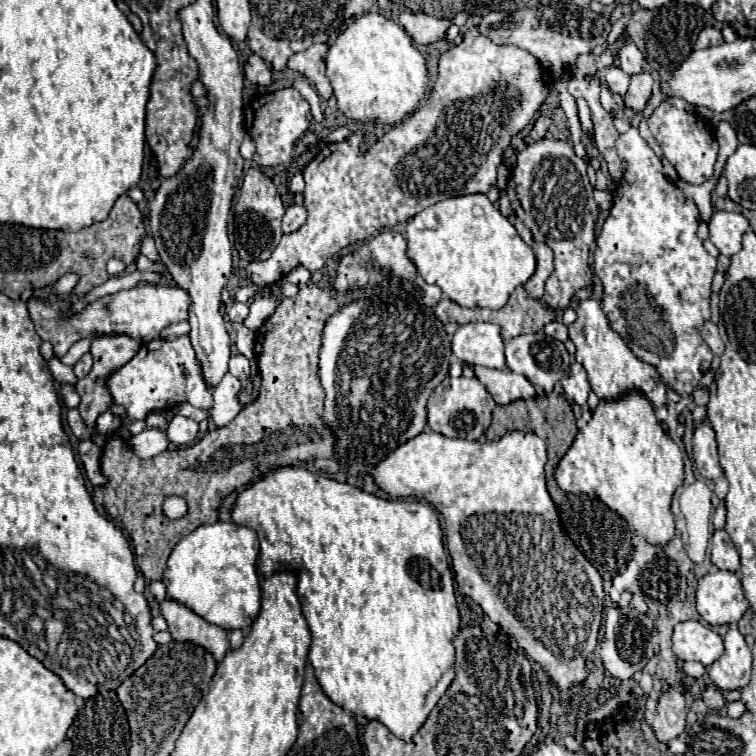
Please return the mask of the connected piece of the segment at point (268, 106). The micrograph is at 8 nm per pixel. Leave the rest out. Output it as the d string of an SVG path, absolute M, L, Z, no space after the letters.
M285 87L279 91L273 91L261 101L251 103L245 107L245 127L251 139L255 141L255 155L253 161L261 167L275 167L275 165L285 165L291 161L291 151L293 151L293 141L297 141L311 125L311 111L309 103L293 89Z

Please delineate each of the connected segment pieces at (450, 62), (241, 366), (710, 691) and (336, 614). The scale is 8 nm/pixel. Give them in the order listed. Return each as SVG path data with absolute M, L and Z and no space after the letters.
M477 25L467 27L461 35L461 41L441 55L437 85L433 85L423 109L417 109L407 121L393 125L391 131L379 137L365 155L359 155L359 149L351 147L349 139L345 139L341 143L326 145L303 169L307 183L303 193L305 207L309 211L307 223L299 231L283 235L281 243L267 261L249 263L249 277L257 285L267 287L283 279L283 275L287 275L297 265L317 271L343 247L365 239L381 227L393 227L395 223L407 221L437 201L467 193L487 193L489 187L495 185L497 167L503 159L503 151L511 143L511 137L523 131L541 105L545 105L551 79L555 79L551 69L545 69L541 61L529 51L513 45L495 45L477 31Z
M239 354L231 356L228 364L228 371L239 380L246 380L250 377L250 360Z
M707 687L707 689L705 689L703 701L705 701L705 705L707 705L711 711L717 711L717 713L721 713L721 709L725 707L725 699L723 699L721 691L715 689L715 687Z
M281 467L265 473L255 485L251 485L247 491L243 491L237 497L235 509L231 513L231 519L239 525L247 525L255 529L259 535L259 567L263 575L273 575L277 571L285 569L297 569L299 571L299 583L297 583L297 597L303 605L303 617L307 619L313 643L309 649L309 661L315 667L317 681L321 683L325 695L333 699L341 709L351 711L355 715L361 715L365 719L377 719L383 723L393 735L399 739L413 739L413 735L421 729L421 723L429 717L429 711L437 705L441 695L449 689L449 683L453 681L453 663L455 663L455 647L453 639L459 631L459 609L455 599L455 583L450 567L448 553L445 553L443 545L443 531L437 517L437 511L431 503L425 501L389 501L375 495L369 495L357 487L351 487L347 483L339 483L329 477L319 477L315 473L309 473L307 469L297 467Z

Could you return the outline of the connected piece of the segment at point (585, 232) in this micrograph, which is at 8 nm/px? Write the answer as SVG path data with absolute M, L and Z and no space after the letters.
M541 139L527 149L523 149L517 155L517 165L507 181L507 195L511 199L511 209L517 213L517 217L531 229L535 241L547 243L555 253L555 271L545 283L545 295L543 303L551 309L567 309L571 303L571 297L587 287L593 281L593 273L589 267L589 245L595 241L595 221L599 207L593 201L593 187L587 177L587 159L577 157L573 151L573 145L559 139Z

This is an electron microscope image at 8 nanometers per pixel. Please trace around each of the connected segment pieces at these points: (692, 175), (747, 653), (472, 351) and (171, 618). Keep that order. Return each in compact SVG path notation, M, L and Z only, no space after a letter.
M663 101L653 111L653 115L649 117L647 123L649 123L649 129L655 137L655 141L661 145L665 159L675 167L675 171L679 173L679 177L683 181L699 185L713 177L719 143L715 139L715 129L707 119L703 119L695 113L689 113L685 109L679 109L669 101Z
M737 629L725 633L725 653L707 669L709 679L721 691L741 689L751 677L751 649Z
M465 323L453 335L451 349L461 363L481 365L491 369L505 369L503 339L495 323Z
M165 599L161 601L161 615L169 623L169 633L175 641L189 641L205 647L213 653L217 661L221 661L229 649L227 631L205 621L197 613L193 613L189 607L185 607L179 601Z

